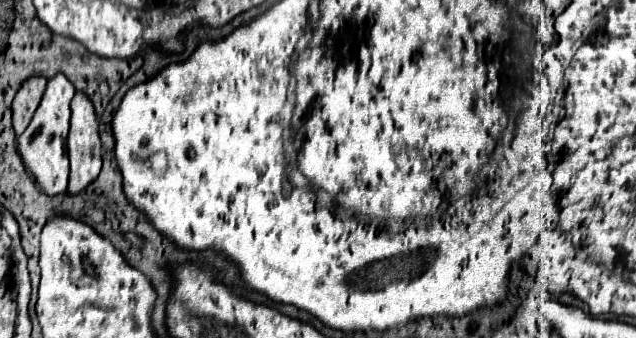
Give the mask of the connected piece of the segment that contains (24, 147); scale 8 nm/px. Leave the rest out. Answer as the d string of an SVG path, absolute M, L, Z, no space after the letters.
M55 74L47 82L47 90L43 94L43 100L39 108L35 110L33 120L25 128L25 132L17 138L17 150L23 158L23 164L27 172L35 178L39 188L43 188L45 194L55 196L59 192L67 190L69 180L69 156L67 156L67 132L69 132L69 104L73 100L75 86L67 80L65 74Z

